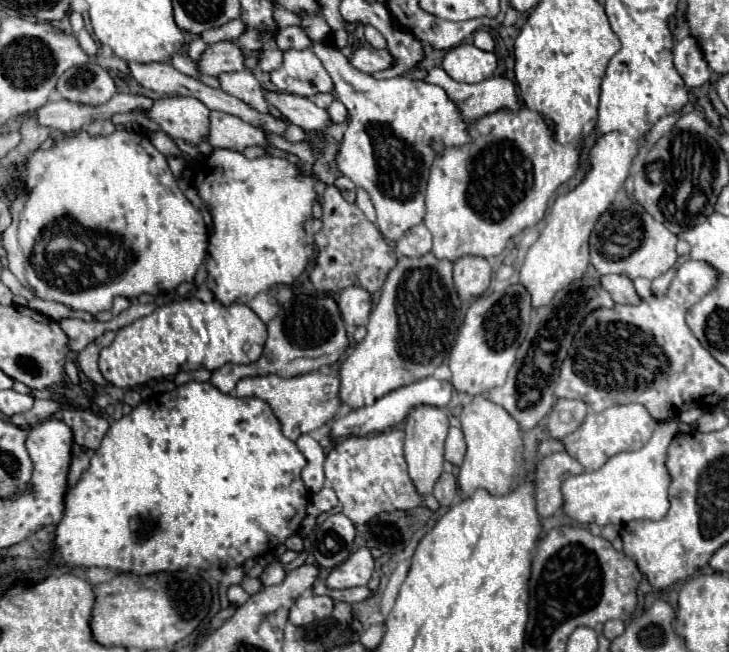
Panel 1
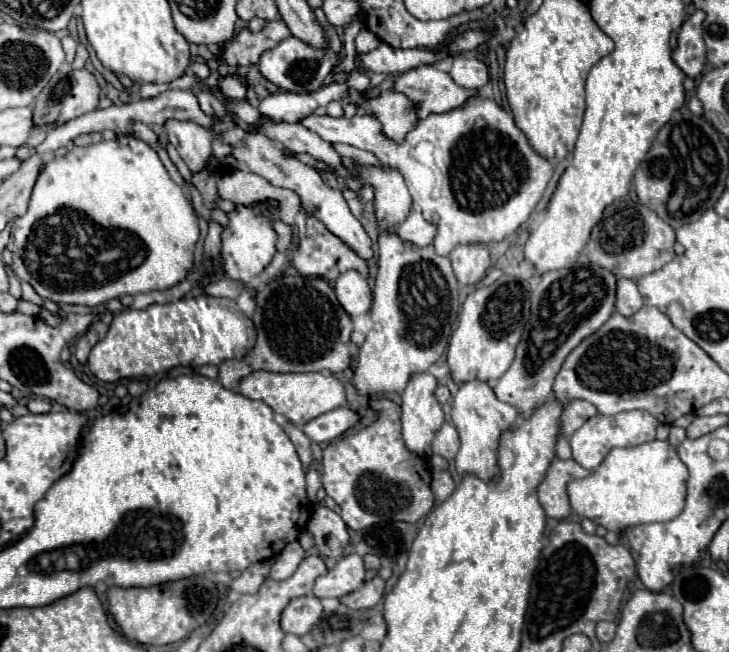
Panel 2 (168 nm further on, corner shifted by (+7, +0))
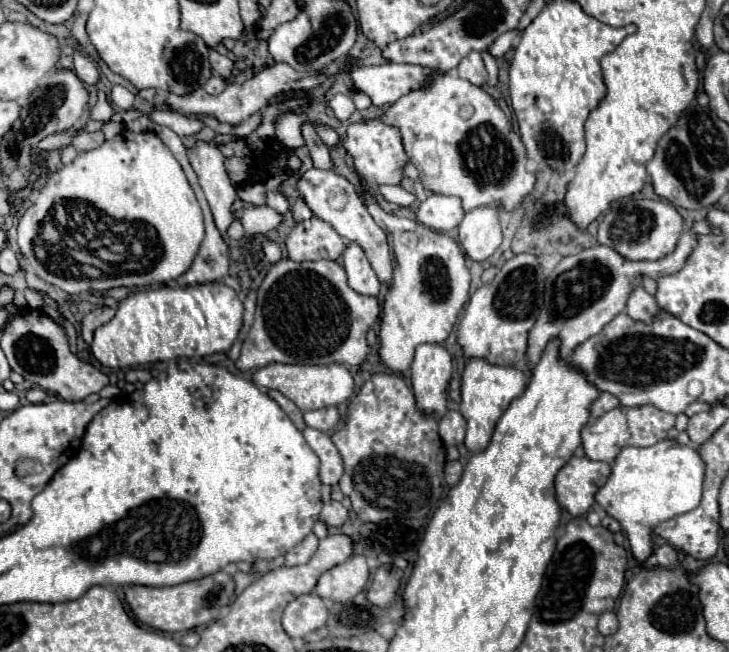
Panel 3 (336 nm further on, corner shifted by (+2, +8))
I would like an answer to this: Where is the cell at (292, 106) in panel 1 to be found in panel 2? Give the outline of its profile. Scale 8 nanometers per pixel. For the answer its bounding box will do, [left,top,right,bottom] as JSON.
[300,96,554,256]

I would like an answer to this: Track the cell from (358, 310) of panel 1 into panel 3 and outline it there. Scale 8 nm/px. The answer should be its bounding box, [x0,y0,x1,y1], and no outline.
[343,242,381,296]

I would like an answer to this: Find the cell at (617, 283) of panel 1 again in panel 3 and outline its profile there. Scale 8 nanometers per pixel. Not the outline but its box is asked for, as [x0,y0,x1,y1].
[627,286,661,324]

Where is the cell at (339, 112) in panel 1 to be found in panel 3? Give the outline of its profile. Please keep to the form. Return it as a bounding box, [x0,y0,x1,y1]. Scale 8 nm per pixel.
[329,94,355,124]

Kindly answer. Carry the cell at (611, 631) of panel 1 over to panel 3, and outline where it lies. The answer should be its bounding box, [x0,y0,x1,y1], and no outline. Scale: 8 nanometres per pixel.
[599,612,619,636]

